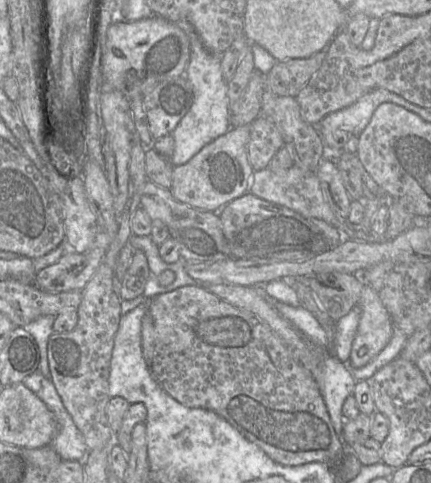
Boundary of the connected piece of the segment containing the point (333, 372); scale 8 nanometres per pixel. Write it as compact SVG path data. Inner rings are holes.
M325 354L322 369L319 370L318 386L339 436L345 423L342 407L346 398L353 394L356 382L347 364L343 364L333 354Z

